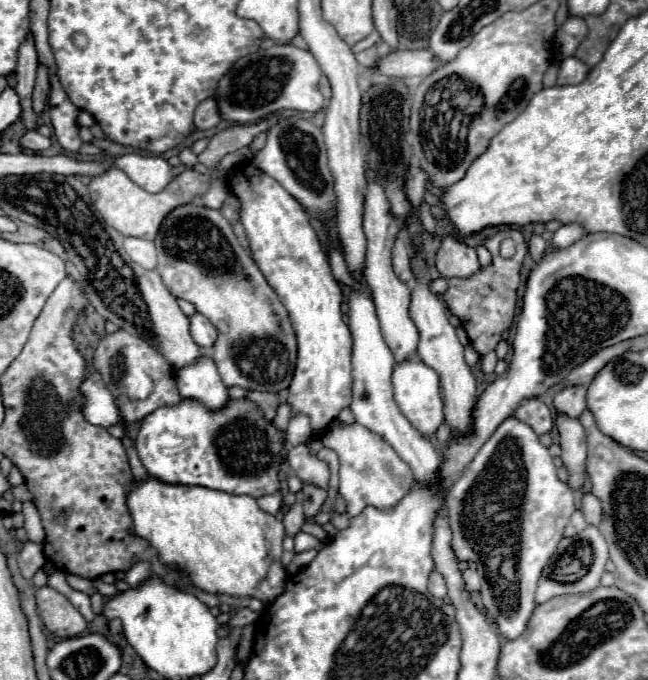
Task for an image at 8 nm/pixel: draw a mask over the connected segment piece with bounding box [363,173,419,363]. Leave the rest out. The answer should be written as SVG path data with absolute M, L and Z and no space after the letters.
M367 173L367 197L365 197L365 213L363 213L363 229L367 235L367 263L365 263L365 281L371 287L373 301L377 307L377 317L381 323L381 333L385 337L385 343L389 345L395 361L405 361L415 355L419 333L415 323L409 317L409 301L411 301L411 289L399 281L399 277L393 273L391 267L391 247L401 231L401 223L389 213L389 201L385 197L383 187L375 181L373 173Z

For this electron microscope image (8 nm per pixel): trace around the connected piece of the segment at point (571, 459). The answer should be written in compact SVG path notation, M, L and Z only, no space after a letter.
M557 413L555 415L555 425L559 429L561 437L561 459L565 467L569 469L569 485L573 489L583 487L583 481L587 477L585 473L585 459L587 459L587 441L585 441L585 429L581 427L579 419L567 417Z

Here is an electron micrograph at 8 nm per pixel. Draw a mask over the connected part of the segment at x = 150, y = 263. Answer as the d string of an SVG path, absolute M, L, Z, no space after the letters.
M127 237L125 239L125 251L135 261L137 265L145 269L155 269L157 267L157 249L153 241L147 239L137 239L137 237Z

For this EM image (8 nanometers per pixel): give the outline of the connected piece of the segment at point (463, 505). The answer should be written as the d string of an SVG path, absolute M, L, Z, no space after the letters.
M515 417L505 419L497 431L479 449L475 459L467 465L463 475L453 483L447 493L447 519L453 533L453 551L457 551L457 561L473 561L481 575L481 597L483 607L497 621L497 629L503 639L519 637L533 613L537 581L553 557L557 543L563 537L563 529L571 519L575 507L573 491L567 483L557 479L557 467L549 449L539 443L537 433L517 421Z

